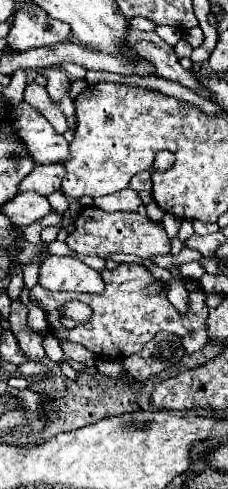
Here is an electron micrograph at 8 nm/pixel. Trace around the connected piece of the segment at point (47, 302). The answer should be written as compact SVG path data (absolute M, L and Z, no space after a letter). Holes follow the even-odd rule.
M122 263L116 269L106 269L102 271L104 277L104 291L100 295L88 295L88 293L68 293L68 291L48 291L40 285L36 285L30 291L30 297L36 299L42 307L48 309L48 323L52 333L62 341L70 339L72 343L80 343L86 349L90 349L96 355L108 355L108 357L128 357L132 353L138 353L156 333L160 331L170 331L182 337L182 347L186 353L196 353L208 343L208 333L206 333L206 317L208 317L208 307L204 303L206 295L204 293L190 293L190 313L180 315L170 301L164 295L146 295L142 289L144 285L152 283L154 277L142 267L134 263ZM66 295L72 295L72 299L84 301L92 307L94 315L88 323L76 325L72 331L64 331L60 327L60 307L66 303Z

